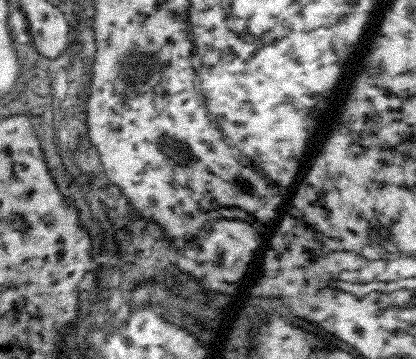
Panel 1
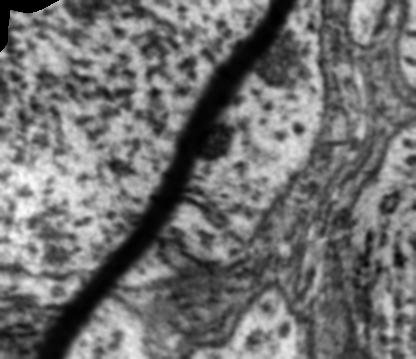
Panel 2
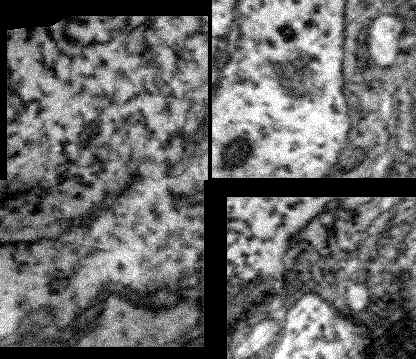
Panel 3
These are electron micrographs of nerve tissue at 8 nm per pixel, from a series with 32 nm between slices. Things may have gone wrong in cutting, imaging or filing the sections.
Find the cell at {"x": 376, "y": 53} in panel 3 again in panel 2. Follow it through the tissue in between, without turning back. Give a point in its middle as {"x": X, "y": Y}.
{"x": 364, "y": 14}

